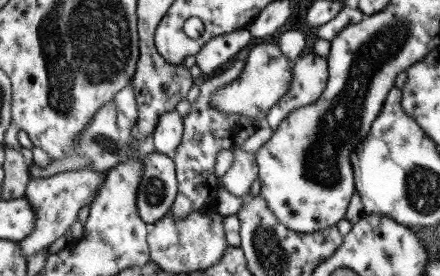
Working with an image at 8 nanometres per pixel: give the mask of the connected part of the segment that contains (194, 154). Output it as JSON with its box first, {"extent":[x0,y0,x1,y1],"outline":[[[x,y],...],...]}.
{"extent":[169,62,257,219],"outline":[[[235,62],[232,66],[217,73],[217,76],[201,78],[196,82],[199,87],[199,96],[190,103],[189,112],[182,116],[182,135],[175,148],[172,159],[174,173],[176,174],[177,192],[169,213],[174,219],[180,219],[189,213],[200,209],[212,202],[216,194],[216,177],[214,176],[214,160],[219,150],[237,149],[242,141],[251,136],[257,125],[251,125],[250,118],[243,115],[235,116],[224,114],[216,107],[210,106],[208,101],[213,92],[229,84],[241,72],[243,62]]]}

